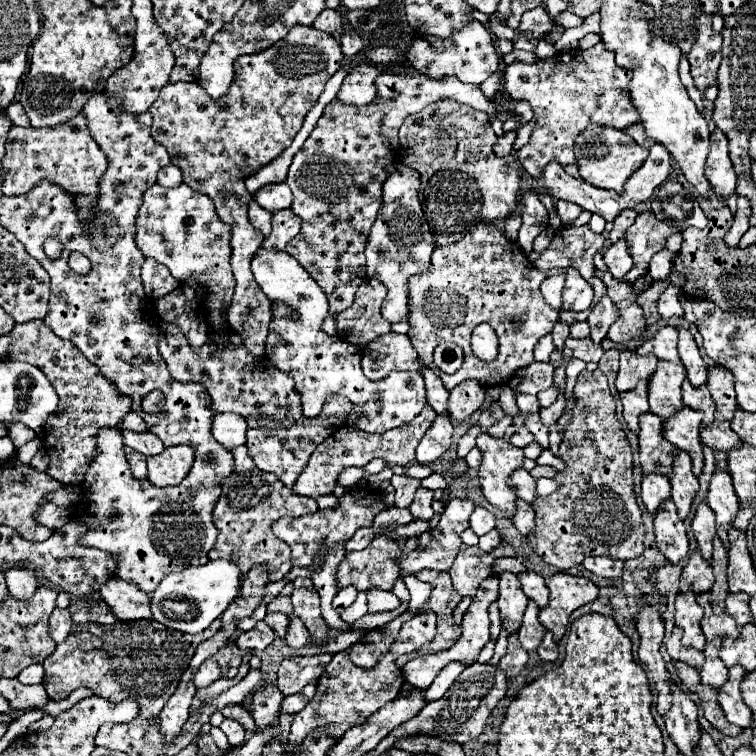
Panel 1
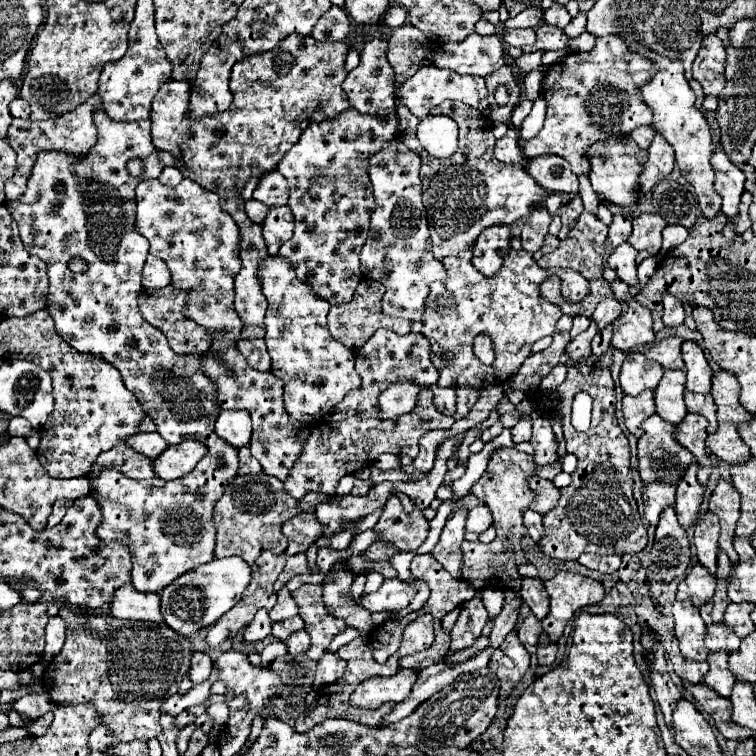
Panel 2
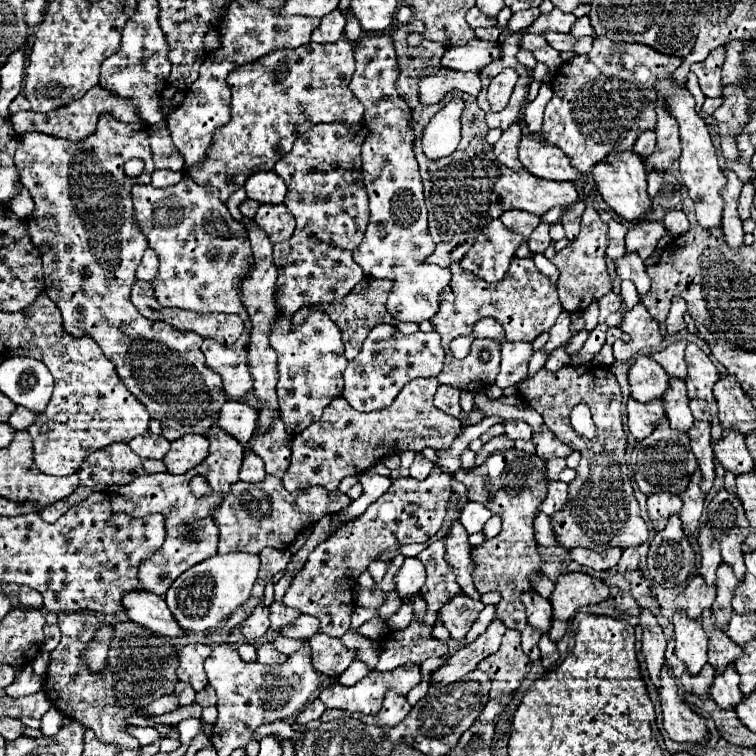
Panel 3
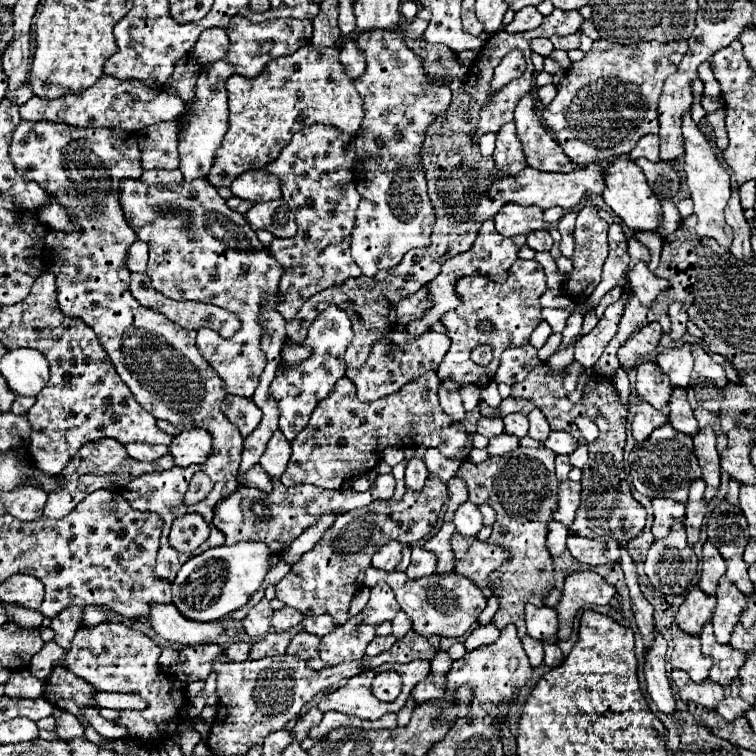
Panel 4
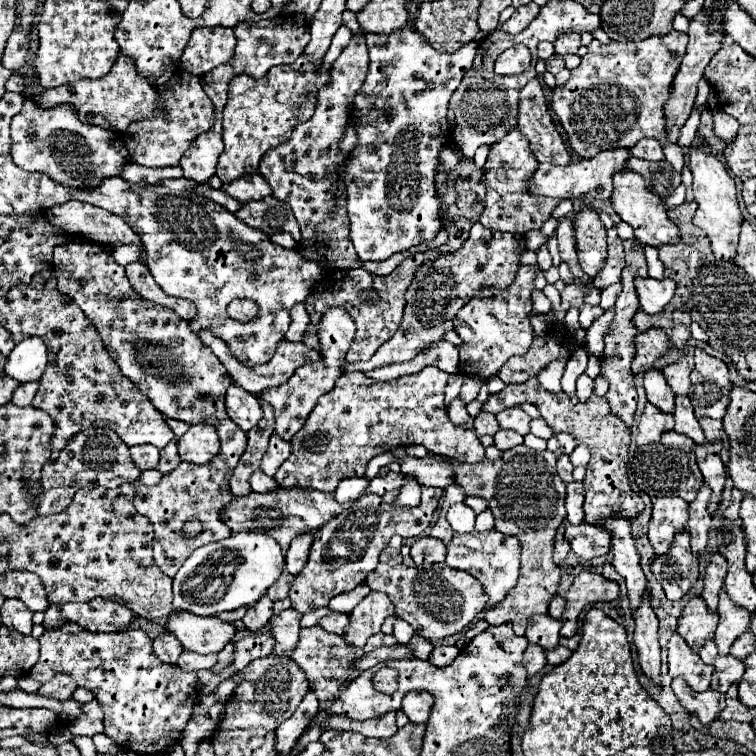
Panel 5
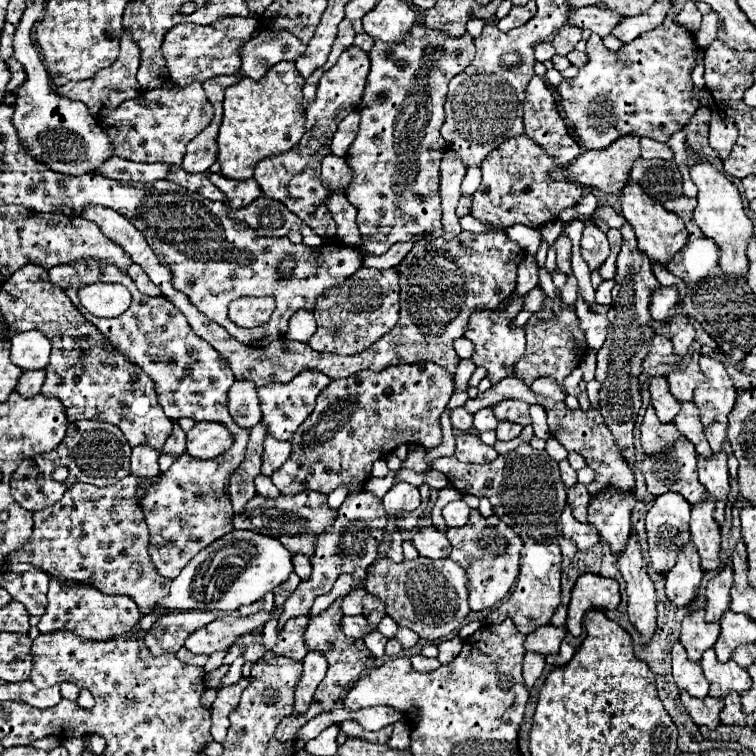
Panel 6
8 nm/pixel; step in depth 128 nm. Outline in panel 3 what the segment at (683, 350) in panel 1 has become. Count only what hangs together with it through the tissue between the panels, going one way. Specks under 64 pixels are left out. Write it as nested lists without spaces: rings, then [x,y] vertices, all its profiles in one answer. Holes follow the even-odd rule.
[[[688,344],[686,348],[686,362],[688,362],[688,398],[702,398],[706,402],[716,402],[712,386],[720,380],[720,374],[710,360],[708,354],[704,354],[696,344]]]

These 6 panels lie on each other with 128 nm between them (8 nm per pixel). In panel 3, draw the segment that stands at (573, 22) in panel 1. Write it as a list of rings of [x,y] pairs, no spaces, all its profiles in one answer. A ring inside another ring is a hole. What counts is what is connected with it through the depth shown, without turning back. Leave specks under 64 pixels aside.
[[[588,16],[578,18],[578,20],[576,20],[576,24],[574,24],[574,28],[570,30],[570,34],[572,34],[572,36],[576,36],[576,38],[580,38],[580,36],[594,36],[594,30],[592,30],[592,26],[590,26]]]

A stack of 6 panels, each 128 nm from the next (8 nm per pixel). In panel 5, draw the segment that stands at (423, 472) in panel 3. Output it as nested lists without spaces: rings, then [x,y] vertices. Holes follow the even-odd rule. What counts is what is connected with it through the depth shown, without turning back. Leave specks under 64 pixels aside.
[[[408,478],[402,484],[400,494],[396,496],[396,500],[392,504],[394,506],[416,506],[416,504],[420,504],[420,484],[414,478]]]

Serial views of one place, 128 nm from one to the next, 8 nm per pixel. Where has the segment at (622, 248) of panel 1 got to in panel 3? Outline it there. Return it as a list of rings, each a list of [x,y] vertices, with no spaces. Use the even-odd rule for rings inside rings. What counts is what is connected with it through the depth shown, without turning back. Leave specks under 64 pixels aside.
[[[626,254],[622,260],[616,262],[616,272],[622,280],[632,280],[638,294],[644,296],[652,284],[652,280],[648,280],[648,272],[644,266],[644,260],[636,254]]]

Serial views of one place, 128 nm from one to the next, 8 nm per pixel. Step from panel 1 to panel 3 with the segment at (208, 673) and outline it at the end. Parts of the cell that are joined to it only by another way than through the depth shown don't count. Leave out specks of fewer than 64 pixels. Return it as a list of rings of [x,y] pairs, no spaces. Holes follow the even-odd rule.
[[[188,644],[178,652],[176,676],[180,682],[188,682],[196,692],[204,690],[208,684],[204,672],[204,660],[210,656],[212,648],[206,644]]]

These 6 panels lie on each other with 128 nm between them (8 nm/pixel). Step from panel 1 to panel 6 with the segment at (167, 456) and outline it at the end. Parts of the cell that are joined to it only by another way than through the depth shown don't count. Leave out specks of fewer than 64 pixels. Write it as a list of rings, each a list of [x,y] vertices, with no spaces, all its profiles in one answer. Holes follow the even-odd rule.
[[[196,422],[186,438],[186,452],[200,460],[224,454],[234,442],[228,428],[224,428],[220,422]]]

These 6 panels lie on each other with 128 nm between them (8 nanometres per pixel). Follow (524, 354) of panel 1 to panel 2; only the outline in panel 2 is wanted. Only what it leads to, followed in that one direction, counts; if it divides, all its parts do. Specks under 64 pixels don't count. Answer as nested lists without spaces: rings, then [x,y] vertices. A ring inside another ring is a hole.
[[[472,250],[468,252],[462,252],[458,256],[450,256],[450,258],[444,258],[442,264],[448,272],[446,280],[444,282],[434,282],[432,288],[430,288],[430,294],[428,294],[428,300],[426,300],[426,314],[424,314],[424,328],[422,328],[422,334],[430,340],[432,344],[432,362],[434,366],[440,370],[440,380],[438,380],[438,386],[472,386],[472,388],[478,388],[478,390],[484,390],[492,384],[502,384],[506,382],[512,374],[518,372],[518,368],[522,366],[522,362],[530,356],[530,348],[532,344],[542,338],[542,336],[548,336],[554,332],[556,328],[556,322],[558,318],[562,316],[562,310],[560,306],[548,302],[542,294],[540,294],[540,284],[550,278],[550,276],[558,276],[562,280],[560,284],[560,294],[562,298],[570,302],[579,302],[586,294],[588,294],[588,282],[586,278],[582,278],[580,274],[576,274],[574,270],[564,270],[564,268],[540,268],[532,254],[530,252],[516,252],[516,250],[510,250],[508,256],[504,256],[504,264],[500,268],[500,272],[492,278],[486,278],[482,276],[470,262],[472,258]],[[478,334],[486,334],[492,338],[494,342],[494,352],[496,352],[496,360],[494,364],[490,366],[484,366],[478,356],[474,354],[472,350],[472,342]],[[444,350],[450,350],[452,352],[452,362],[446,364],[444,362]]]

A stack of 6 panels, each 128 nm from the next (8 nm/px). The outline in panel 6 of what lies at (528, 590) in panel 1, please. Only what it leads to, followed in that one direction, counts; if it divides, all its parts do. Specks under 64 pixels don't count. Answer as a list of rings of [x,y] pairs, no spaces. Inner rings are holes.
[[[552,624],[540,626],[532,634],[526,636],[524,648],[528,652],[536,652],[536,654],[542,654],[542,656],[556,656],[560,642],[564,640],[564,634],[566,634],[564,628],[556,628]]]

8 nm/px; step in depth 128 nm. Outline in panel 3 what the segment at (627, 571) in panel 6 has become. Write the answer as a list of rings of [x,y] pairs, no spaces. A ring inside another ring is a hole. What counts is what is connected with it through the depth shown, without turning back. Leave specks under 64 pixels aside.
[[[664,666],[660,674],[662,674],[660,676],[662,686],[658,688],[658,696],[660,696],[660,708],[668,736],[676,742],[706,744],[708,730],[704,718],[700,718],[696,712],[690,710],[688,704],[682,702],[682,698],[678,696],[676,680],[674,676],[668,674],[668,666]]]

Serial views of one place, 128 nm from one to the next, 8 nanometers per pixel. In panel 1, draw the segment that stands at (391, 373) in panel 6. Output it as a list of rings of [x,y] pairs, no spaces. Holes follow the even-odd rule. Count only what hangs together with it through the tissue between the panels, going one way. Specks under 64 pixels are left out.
[[[426,404],[422,408],[422,412],[412,422],[408,422],[400,428],[392,428],[392,430],[382,432],[382,434],[358,432],[354,428],[336,430],[322,444],[318,444],[318,448],[310,456],[308,466],[304,468],[304,472],[298,476],[296,484],[292,486],[292,492],[300,494],[300,496],[310,496],[310,498],[332,494],[334,488],[338,486],[338,476],[344,468],[348,468],[348,466],[366,466],[374,458],[384,458],[388,462],[388,466],[396,466],[396,464],[408,466],[410,462],[414,462],[414,450],[418,446],[418,440],[432,426],[432,420],[436,420],[436,416],[438,414],[432,410],[432,406]]]

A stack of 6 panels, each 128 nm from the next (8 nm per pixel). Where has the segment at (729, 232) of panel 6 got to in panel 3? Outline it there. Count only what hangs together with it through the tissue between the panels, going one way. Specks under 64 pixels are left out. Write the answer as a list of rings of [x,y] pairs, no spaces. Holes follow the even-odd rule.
[[[664,78],[658,82],[656,86],[658,96],[662,96],[666,100],[666,104],[670,106],[672,116],[678,120],[680,126],[680,138],[682,138],[682,154],[678,160],[678,170],[682,174],[682,180],[688,188],[690,198],[694,200],[696,206],[696,218],[698,224],[712,232],[712,230],[722,230],[722,208],[724,208],[724,198],[722,198],[722,190],[726,186],[726,176],[722,172],[722,168],[718,166],[718,158],[716,158],[716,150],[712,146],[708,128],[704,124],[704,120],[696,114],[694,110],[694,98],[688,90],[680,88],[672,78]]]

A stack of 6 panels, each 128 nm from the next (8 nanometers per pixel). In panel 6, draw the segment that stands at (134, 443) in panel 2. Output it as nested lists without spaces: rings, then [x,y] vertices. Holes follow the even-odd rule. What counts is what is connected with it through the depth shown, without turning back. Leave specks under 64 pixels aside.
[[[136,446],[132,448],[132,464],[130,464],[130,474],[138,476],[142,480],[140,488],[136,490],[136,500],[140,502],[146,488],[152,484],[152,478],[156,478],[160,474],[158,470],[158,456],[160,452],[156,452],[150,446]]]

